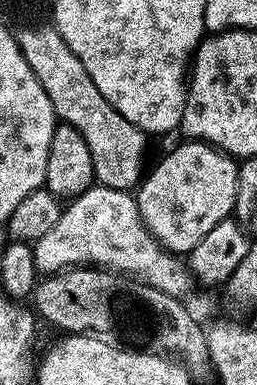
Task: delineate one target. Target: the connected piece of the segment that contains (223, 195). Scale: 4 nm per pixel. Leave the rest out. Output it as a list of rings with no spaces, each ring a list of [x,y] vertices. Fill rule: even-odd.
[[[183,140],[180,141],[180,146],[175,146],[155,167],[146,171],[145,177],[140,181],[137,187],[137,193],[135,194],[135,202],[139,206],[141,212],[141,220],[147,226],[147,231],[162,244],[165,249],[171,251],[177,256],[187,256],[193,248],[197,248],[197,244],[201,244],[201,240],[205,240],[205,235],[209,233],[217,224],[221,224],[221,220],[232,217],[235,209],[235,197],[237,196],[237,184],[239,183],[239,167],[240,163],[236,159],[232,158],[230,154],[223,153],[222,150],[215,149],[214,146],[210,146],[207,142],[201,142],[198,140]]]

